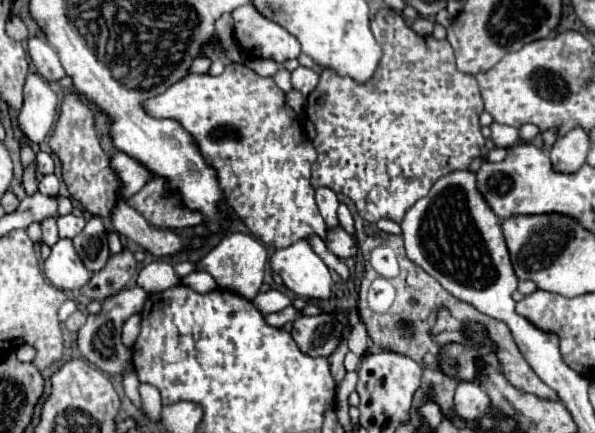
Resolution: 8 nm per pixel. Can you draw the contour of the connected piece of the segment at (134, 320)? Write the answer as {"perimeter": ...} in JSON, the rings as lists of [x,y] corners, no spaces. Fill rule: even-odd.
{"perimeter":[[[132,315],[122,327],[122,343],[132,349],[138,333],[140,333],[140,315]]]}

